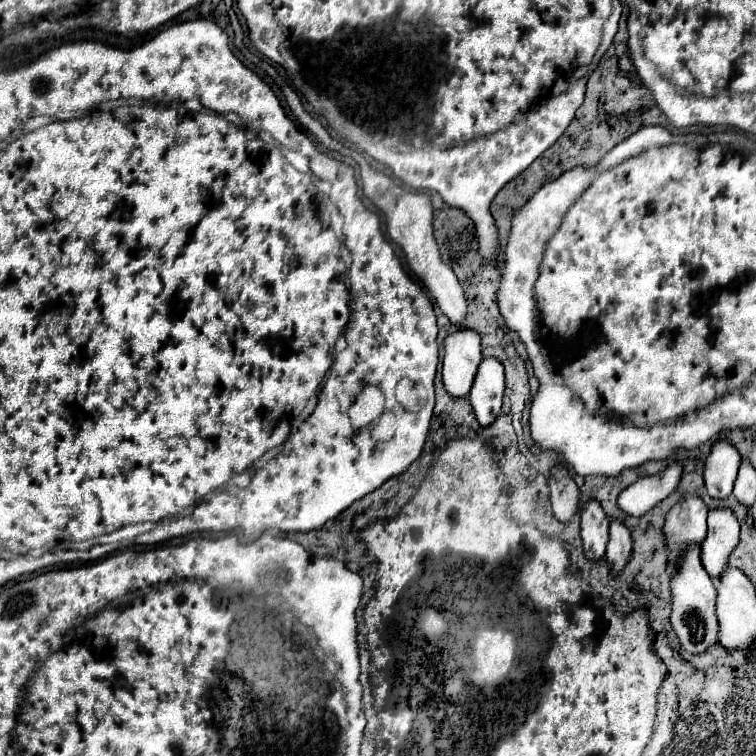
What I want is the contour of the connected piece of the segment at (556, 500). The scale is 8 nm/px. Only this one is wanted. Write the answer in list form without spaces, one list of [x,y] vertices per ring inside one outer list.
[[[564,467],[552,469],[550,475],[550,501],[554,515],[560,523],[570,523],[580,509],[580,489]]]

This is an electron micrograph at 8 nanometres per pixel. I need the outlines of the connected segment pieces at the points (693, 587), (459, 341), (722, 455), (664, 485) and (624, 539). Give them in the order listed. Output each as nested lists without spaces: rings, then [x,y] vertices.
[[[688,551],[688,559],[680,563],[680,571],[672,575],[672,627],[682,647],[692,655],[702,655],[710,645],[718,643],[718,619],[716,619],[716,587],[712,577],[700,563],[700,551]]]
[[[460,329],[446,337],[442,377],[444,387],[452,397],[468,397],[480,361],[482,345],[476,331]]]
[[[718,441],[708,455],[704,471],[708,495],[714,499],[726,499],[732,493],[738,467],[740,455],[736,455],[736,449],[730,447],[728,441]]]
[[[672,463],[666,467],[666,471],[654,477],[640,477],[636,483],[626,487],[618,495],[616,505],[632,517],[642,517],[676,489],[680,475],[682,475],[682,465]]]
[[[610,519],[610,541],[606,547],[606,559],[612,565],[610,573],[614,577],[624,569],[630,553],[632,553],[630,531],[618,519]]]

